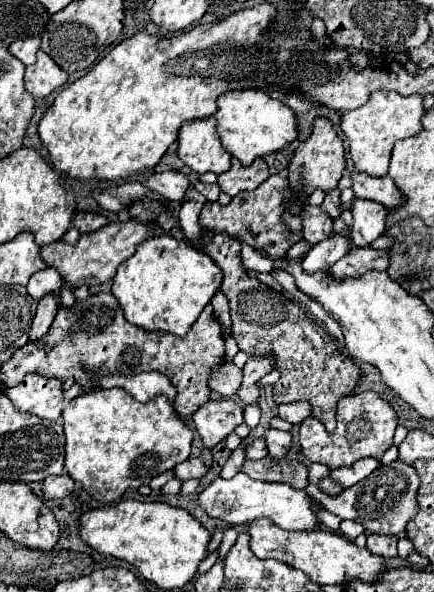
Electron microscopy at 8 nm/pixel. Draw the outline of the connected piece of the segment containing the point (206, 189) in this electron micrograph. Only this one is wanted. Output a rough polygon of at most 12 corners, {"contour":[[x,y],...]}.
{"contour":[[197,182],[199,190],[209,202],[217,202],[221,192],[217,184]]}

